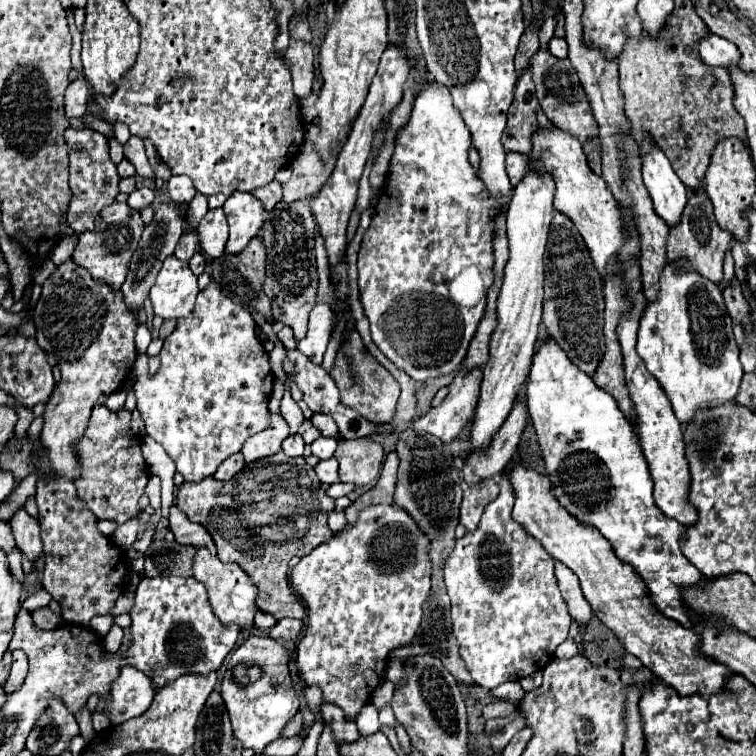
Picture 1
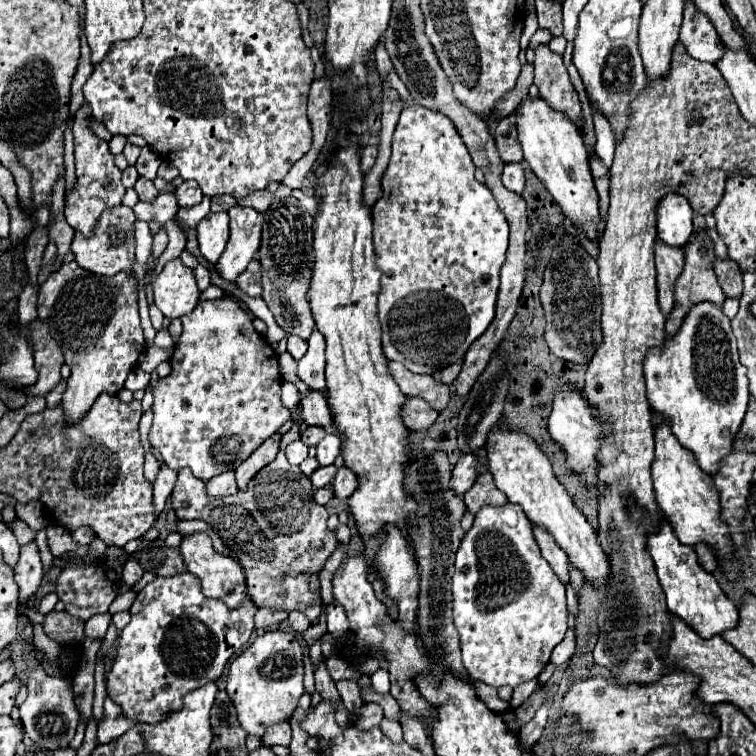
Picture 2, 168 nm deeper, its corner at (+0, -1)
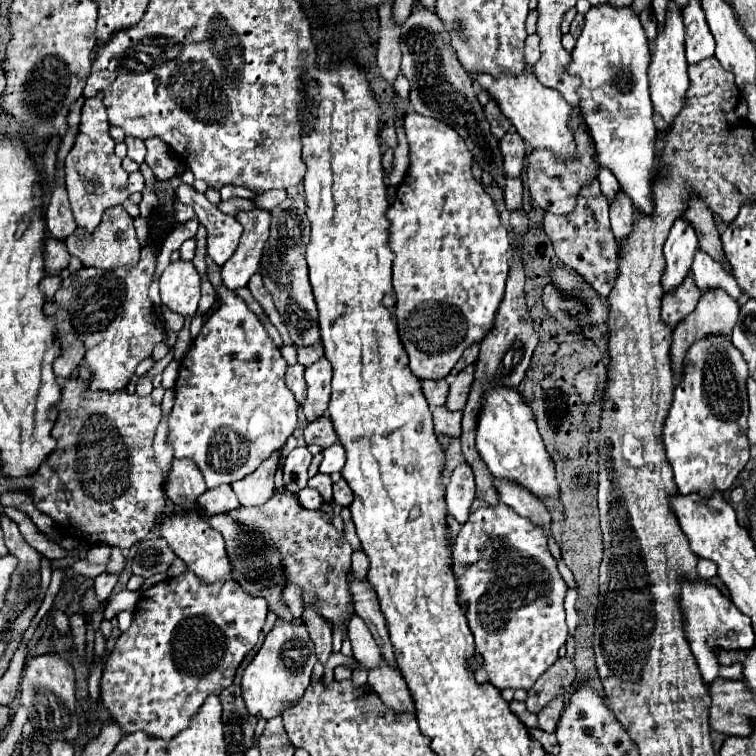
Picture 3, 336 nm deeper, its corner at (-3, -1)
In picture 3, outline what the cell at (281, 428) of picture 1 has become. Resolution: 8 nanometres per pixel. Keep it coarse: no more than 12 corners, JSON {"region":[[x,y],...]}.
{"region":[[278,453],[252,475],[232,483],[242,505],[272,497]]}

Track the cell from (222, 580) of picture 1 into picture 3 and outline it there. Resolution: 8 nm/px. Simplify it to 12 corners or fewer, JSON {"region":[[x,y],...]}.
{"region":[[170,515],[162,537],[198,579],[232,577],[222,535],[204,517]]}

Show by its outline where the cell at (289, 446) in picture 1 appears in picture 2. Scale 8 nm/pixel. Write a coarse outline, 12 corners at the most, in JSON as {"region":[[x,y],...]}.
{"region":[[295,441],[285,449],[291,465],[307,457],[307,445]]}

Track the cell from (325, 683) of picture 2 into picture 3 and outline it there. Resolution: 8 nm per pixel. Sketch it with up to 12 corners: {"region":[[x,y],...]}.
{"region":[[314,609],[302,621],[314,641],[318,661],[332,655],[332,627]]}

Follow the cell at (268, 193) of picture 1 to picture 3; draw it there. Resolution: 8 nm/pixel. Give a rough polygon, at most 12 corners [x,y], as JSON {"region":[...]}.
{"region":[[230,197],[220,201],[218,209],[226,215],[250,211],[256,203],[252,199]]}

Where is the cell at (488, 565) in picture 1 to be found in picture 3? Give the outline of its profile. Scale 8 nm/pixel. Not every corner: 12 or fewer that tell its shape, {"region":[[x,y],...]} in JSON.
{"region":[[498,503],[452,545],[482,673],[530,689],[568,635],[544,533]]}

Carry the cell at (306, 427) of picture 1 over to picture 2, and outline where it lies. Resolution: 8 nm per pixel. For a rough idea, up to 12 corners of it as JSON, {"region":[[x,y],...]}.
{"region":[[307,427],[301,441],[317,445],[327,431],[323,427]]}

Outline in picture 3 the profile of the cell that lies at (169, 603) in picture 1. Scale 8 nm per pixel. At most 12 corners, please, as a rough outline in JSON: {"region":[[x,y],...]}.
{"region":[[192,571],[142,591],[100,681],[172,739],[232,685],[266,601]]}

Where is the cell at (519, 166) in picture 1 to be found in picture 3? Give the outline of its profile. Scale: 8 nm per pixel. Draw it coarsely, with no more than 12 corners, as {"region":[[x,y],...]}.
{"region":[[506,179],[506,207],[522,207],[522,179]]}

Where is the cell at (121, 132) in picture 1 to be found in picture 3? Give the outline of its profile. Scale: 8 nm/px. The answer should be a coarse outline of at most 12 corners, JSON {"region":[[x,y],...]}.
{"region":[[148,139],[146,163],[158,181],[172,179],[180,161],[160,139]]}

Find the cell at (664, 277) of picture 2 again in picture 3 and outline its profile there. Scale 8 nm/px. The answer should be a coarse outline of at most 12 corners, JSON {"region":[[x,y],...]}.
{"region":[[692,271],[662,297],[662,319],[676,327],[694,311],[700,289]]}

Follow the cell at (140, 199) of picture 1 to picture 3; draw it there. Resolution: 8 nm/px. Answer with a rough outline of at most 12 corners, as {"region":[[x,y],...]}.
{"region":[[184,183],[176,201],[194,207],[212,233],[208,255],[222,267],[236,251],[242,227]]}

